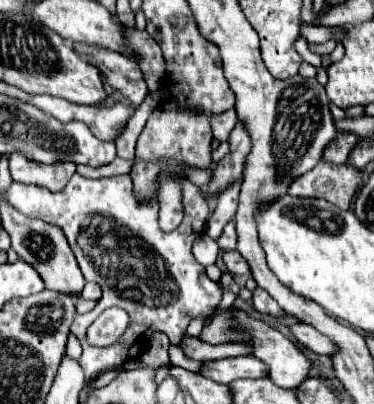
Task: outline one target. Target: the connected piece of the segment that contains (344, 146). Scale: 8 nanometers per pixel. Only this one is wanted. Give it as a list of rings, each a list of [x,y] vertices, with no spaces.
[[[339,134],[335,142],[331,142],[323,153],[323,159],[333,164],[343,164],[349,158],[351,148],[357,144],[357,136],[355,134]]]

